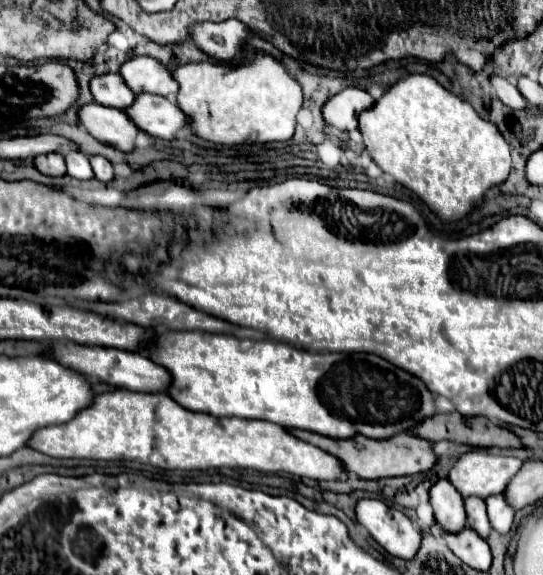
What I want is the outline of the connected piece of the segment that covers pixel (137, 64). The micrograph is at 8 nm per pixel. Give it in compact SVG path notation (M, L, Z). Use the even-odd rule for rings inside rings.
M137 56L125 62L119 68L119 74L135 94L149 92L165 98L175 98L179 90L179 84L173 80L171 72L149 56Z

